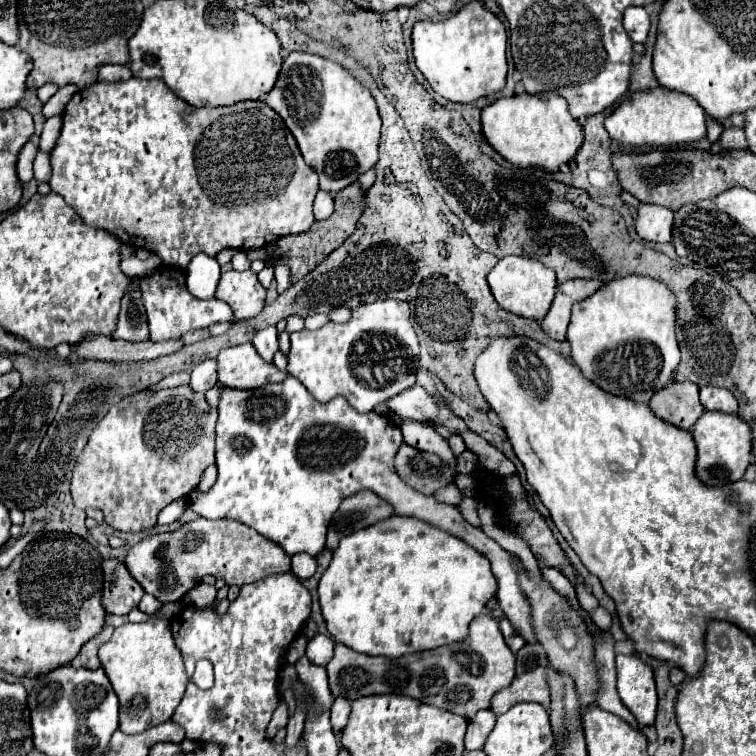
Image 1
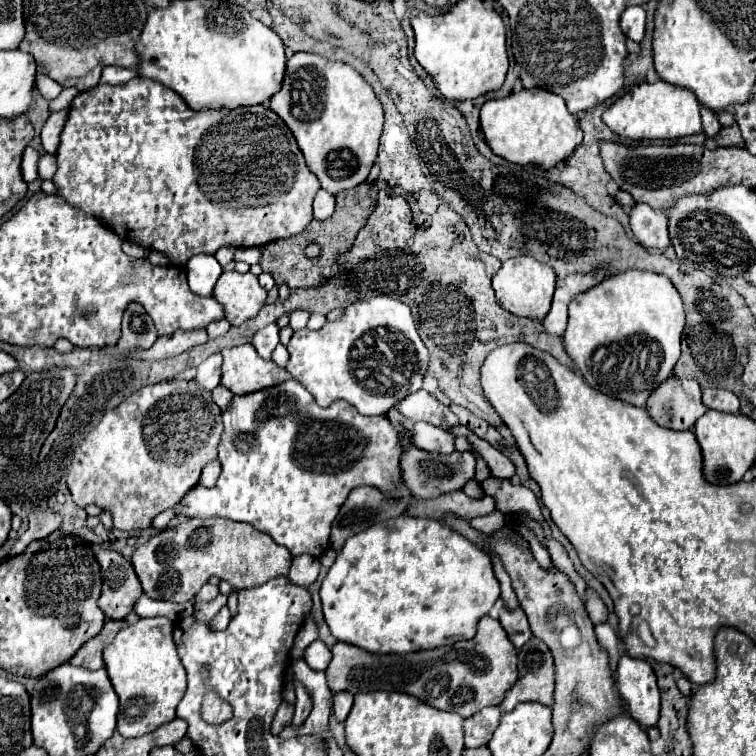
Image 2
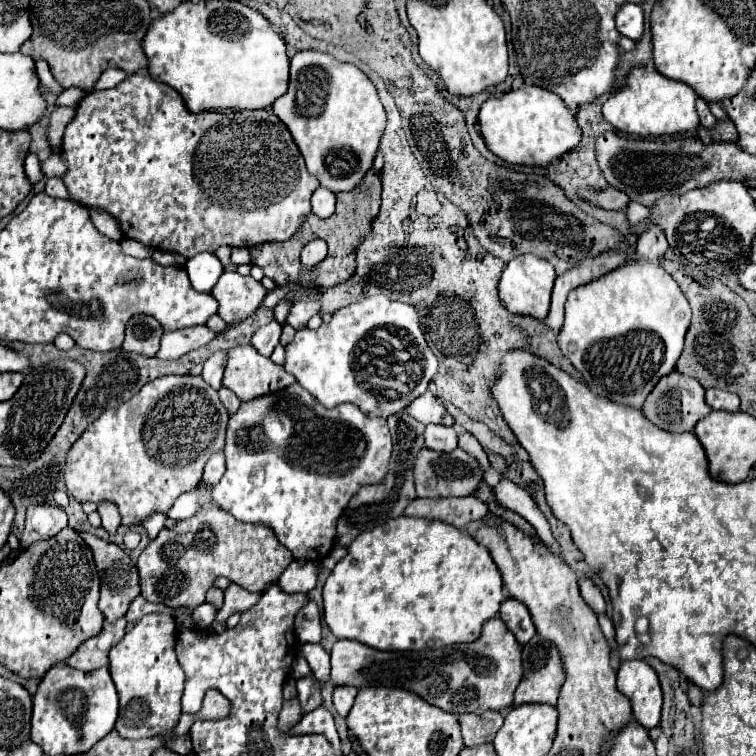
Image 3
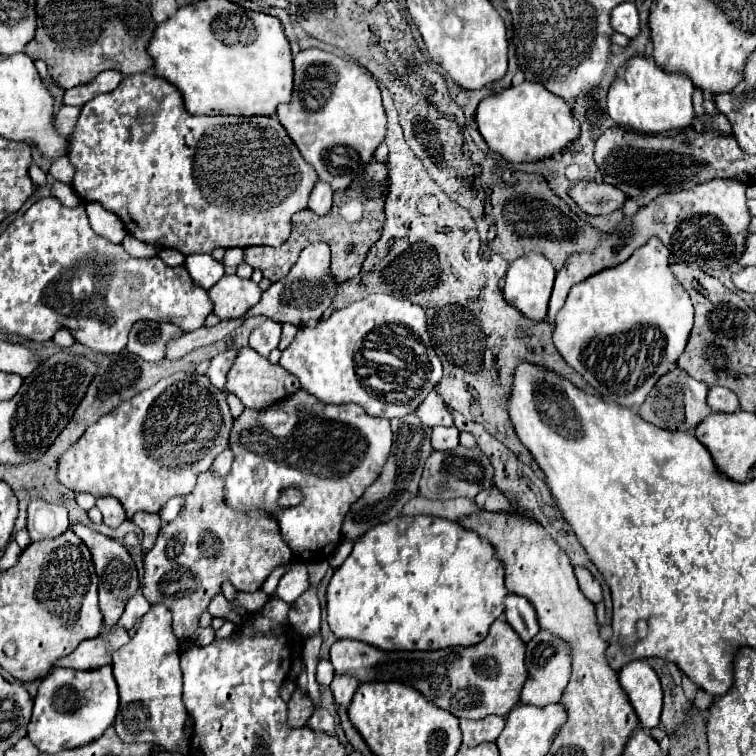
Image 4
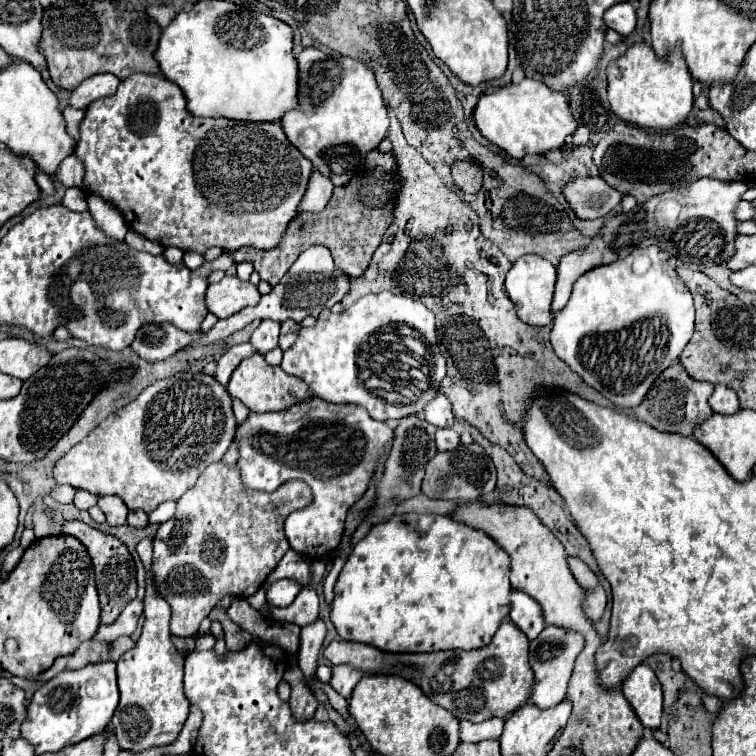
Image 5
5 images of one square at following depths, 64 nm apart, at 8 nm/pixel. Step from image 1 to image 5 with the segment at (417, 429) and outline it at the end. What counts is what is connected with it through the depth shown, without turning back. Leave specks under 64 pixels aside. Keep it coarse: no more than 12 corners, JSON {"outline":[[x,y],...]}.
{"outline":[[452,428],[436,430],[436,446],[440,452],[454,450],[460,436]]}

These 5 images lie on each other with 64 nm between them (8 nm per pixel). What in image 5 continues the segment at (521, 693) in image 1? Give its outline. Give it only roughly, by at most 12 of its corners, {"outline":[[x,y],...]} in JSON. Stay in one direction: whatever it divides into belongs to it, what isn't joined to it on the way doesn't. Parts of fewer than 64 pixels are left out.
{"outline":[[546,626],[530,642],[530,702],[566,698],[584,636]]}

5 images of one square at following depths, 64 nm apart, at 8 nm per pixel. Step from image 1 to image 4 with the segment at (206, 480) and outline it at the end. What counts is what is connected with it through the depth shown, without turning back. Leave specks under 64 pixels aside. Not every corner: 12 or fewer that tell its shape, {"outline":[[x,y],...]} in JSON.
{"outline":[[226,448],[212,464],[218,476],[232,468],[232,448]]}

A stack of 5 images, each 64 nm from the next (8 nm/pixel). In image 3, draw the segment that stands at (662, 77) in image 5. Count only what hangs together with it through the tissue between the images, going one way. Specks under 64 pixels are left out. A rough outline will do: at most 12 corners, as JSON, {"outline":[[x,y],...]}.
{"outline":[[634,66],[602,114],[642,138],[692,132],[696,92]]}

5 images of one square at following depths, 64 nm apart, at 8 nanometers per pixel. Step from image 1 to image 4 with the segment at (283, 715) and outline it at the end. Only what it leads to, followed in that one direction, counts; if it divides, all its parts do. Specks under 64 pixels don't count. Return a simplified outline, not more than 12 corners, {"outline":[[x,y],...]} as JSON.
{"outline":[[296,688],[288,702],[288,726],[304,726],[314,708]]}

